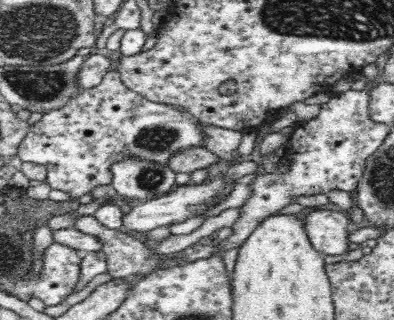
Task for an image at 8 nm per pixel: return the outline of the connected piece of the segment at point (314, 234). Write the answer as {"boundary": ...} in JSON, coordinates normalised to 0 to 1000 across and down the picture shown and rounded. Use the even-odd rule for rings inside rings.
{"boundary":[[[810,650],[777,678],[774,716],[789,766],[812,794],[876,803],[886,791],[886,675],[843,653]]]}

